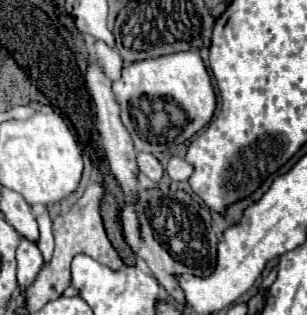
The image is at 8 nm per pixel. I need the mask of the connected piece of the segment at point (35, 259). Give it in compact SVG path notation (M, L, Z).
M20 237L16 259L18 259L18 285L26 287L36 277L36 273L40 271L42 263L44 263L38 243L30 241L26 237Z

